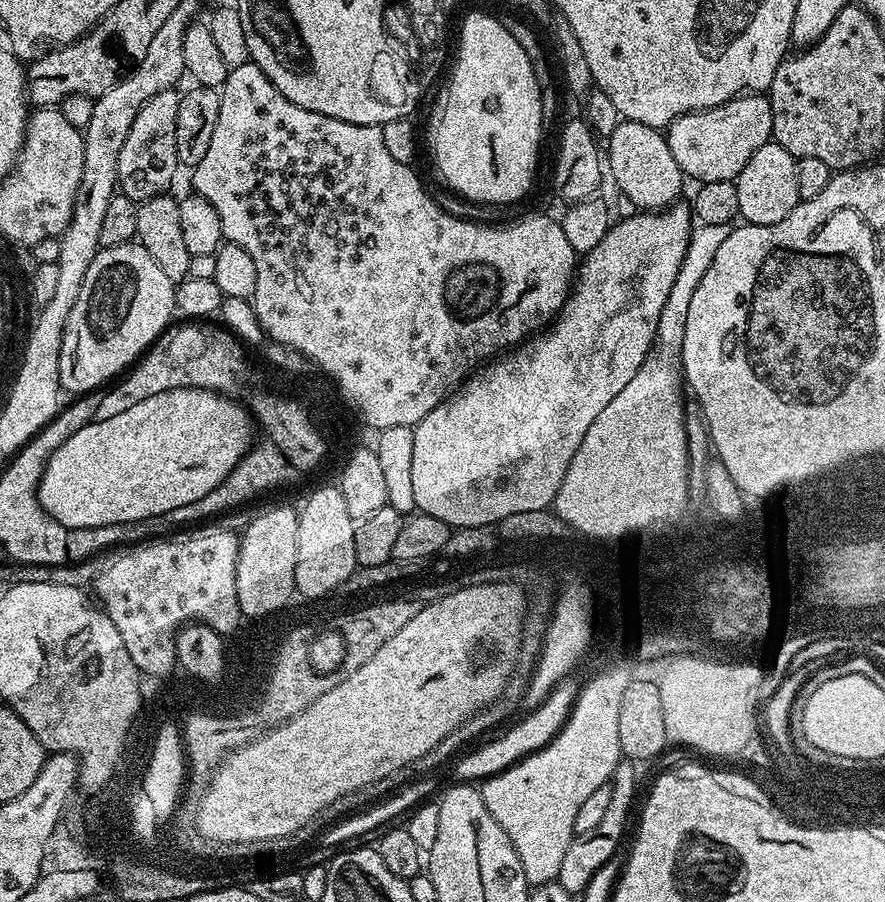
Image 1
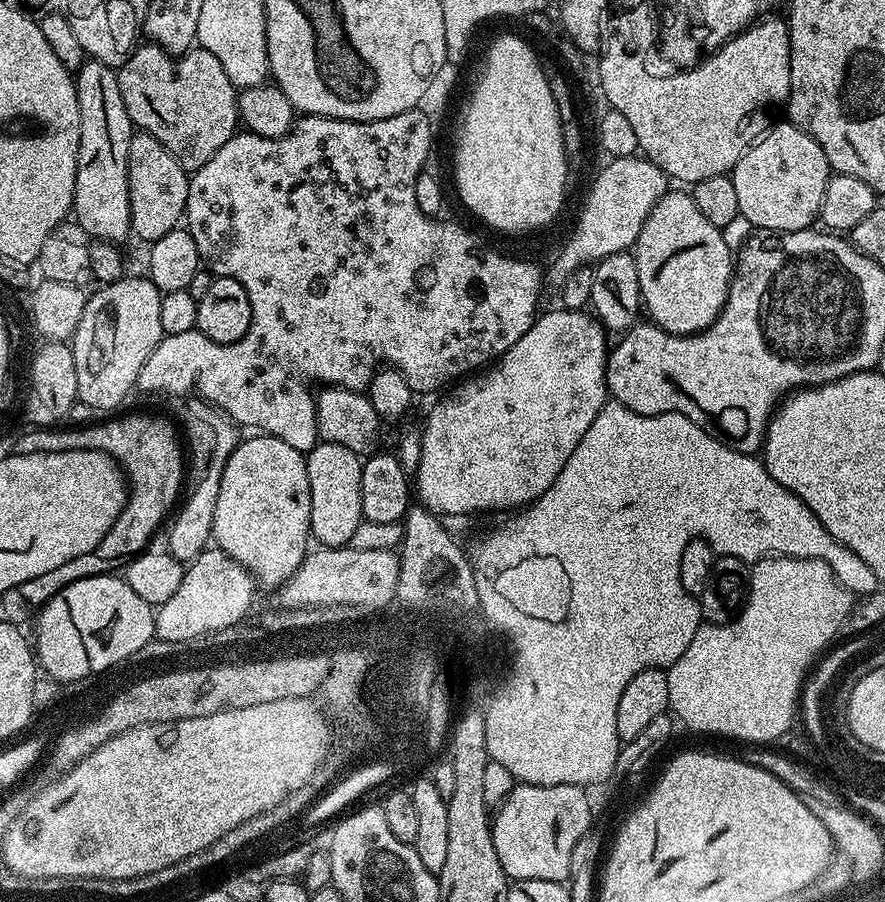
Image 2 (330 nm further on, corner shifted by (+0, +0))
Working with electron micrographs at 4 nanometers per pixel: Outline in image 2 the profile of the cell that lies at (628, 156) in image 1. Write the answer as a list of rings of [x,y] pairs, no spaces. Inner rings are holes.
[[[669,190],[664,193],[663,198],[653,206],[650,214],[646,218],[646,222],[642,226],[642,230],[638,234],[634,245],[634,255],[636,265],[638,266],[638,286],[640,287],[640,299],[646,312],[649,312],[651,323],[658,325],[662,330],[666,330],[675,336],[690,336],[697,332],[704,331],[720,316],[720,311],[724,308],[724,303],[728,301],[728,287],[732,281],[732,270],[734,267],[734,252],[726,246],[726,238],[723,231],[714,226],[714,222],[710,222],[698,210],[698,206],[694,206],[694,198],[687,191],[675,192]]]

